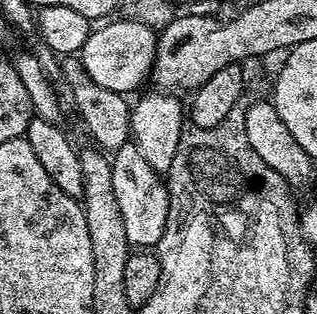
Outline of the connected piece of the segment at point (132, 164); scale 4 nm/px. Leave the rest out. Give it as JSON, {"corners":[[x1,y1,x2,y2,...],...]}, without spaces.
{"corners":[[132,141,125,142,111,155,111,182,115,198,119,200,119,214,127,232,127,241,133,249,153,249,163,237,169,212,169,188,162,174,151,169,146,158]]}

